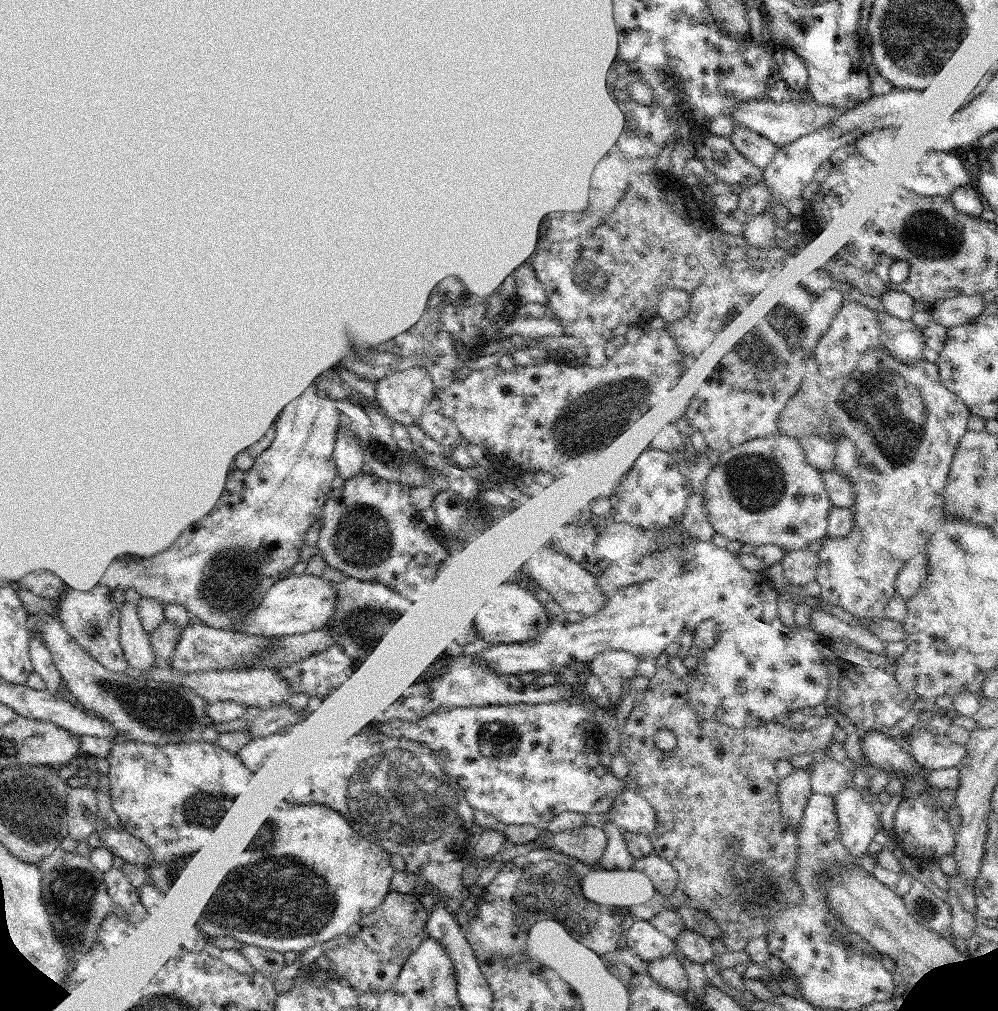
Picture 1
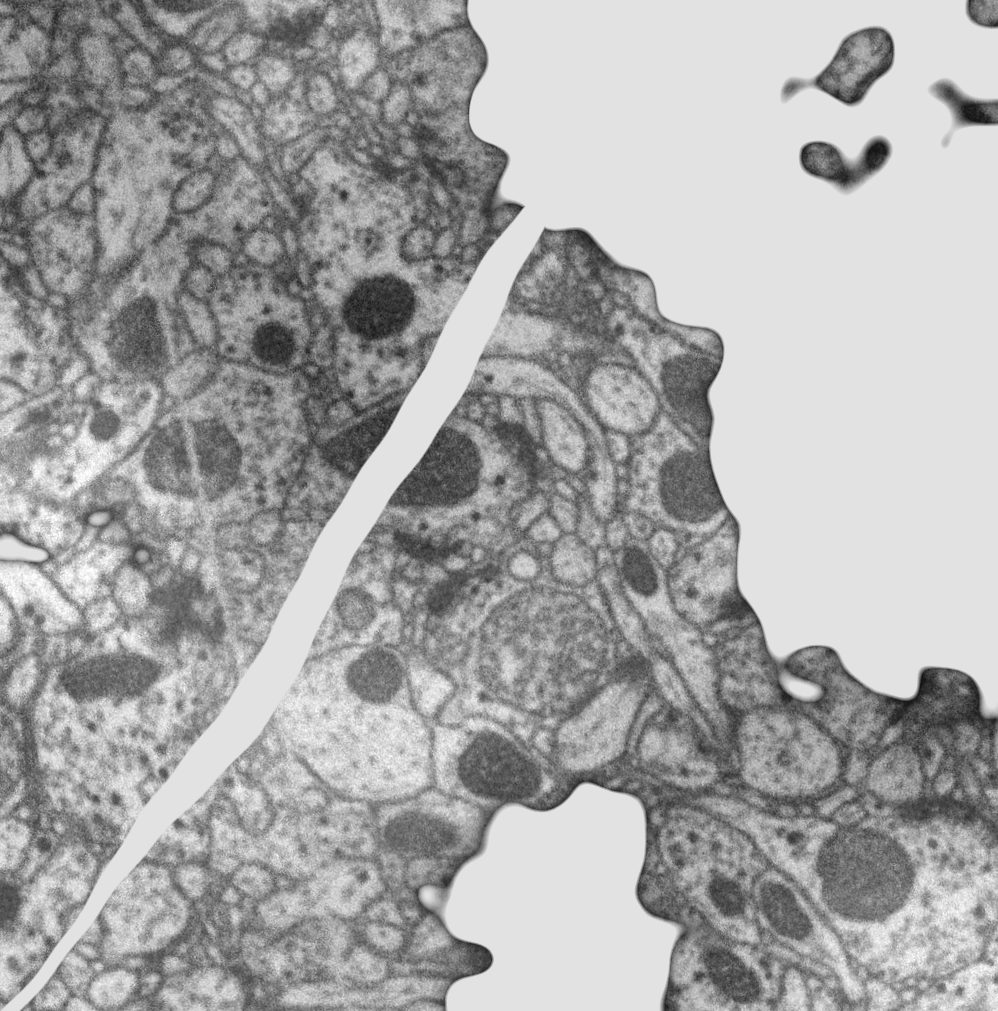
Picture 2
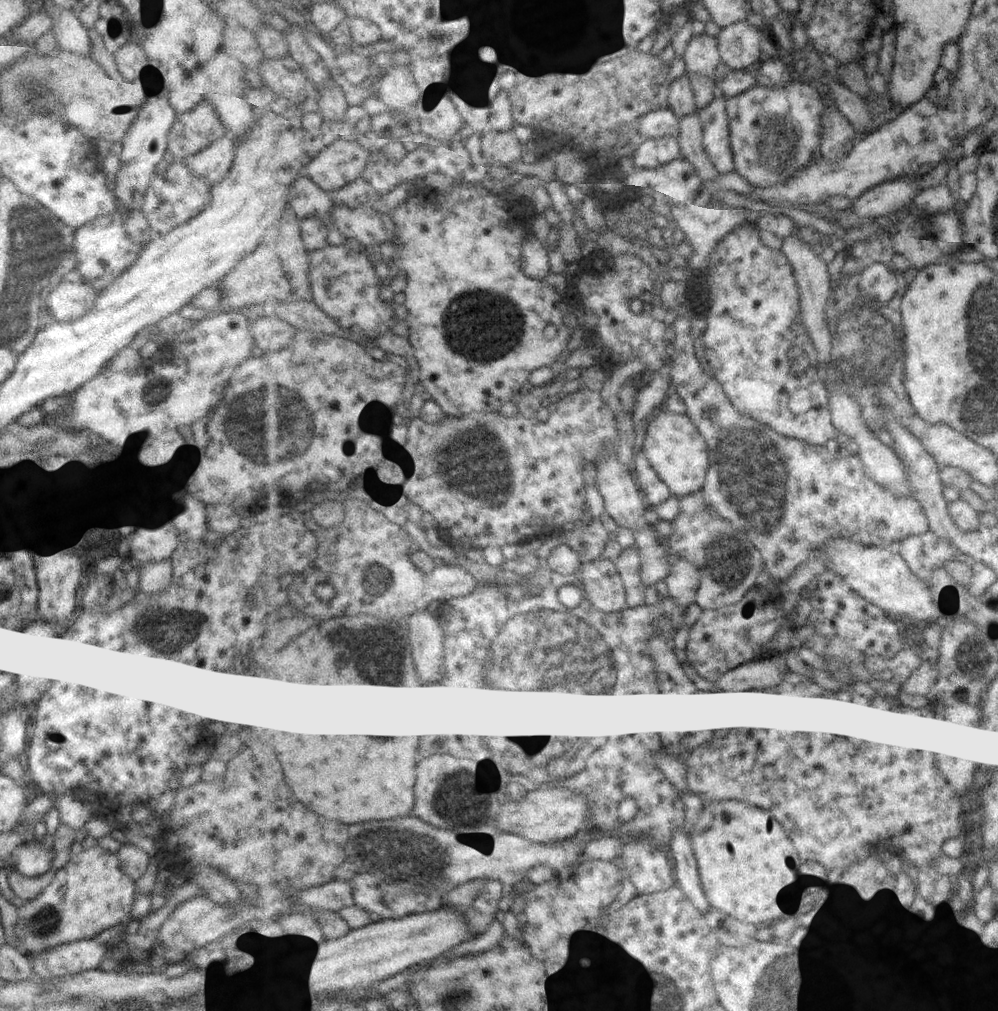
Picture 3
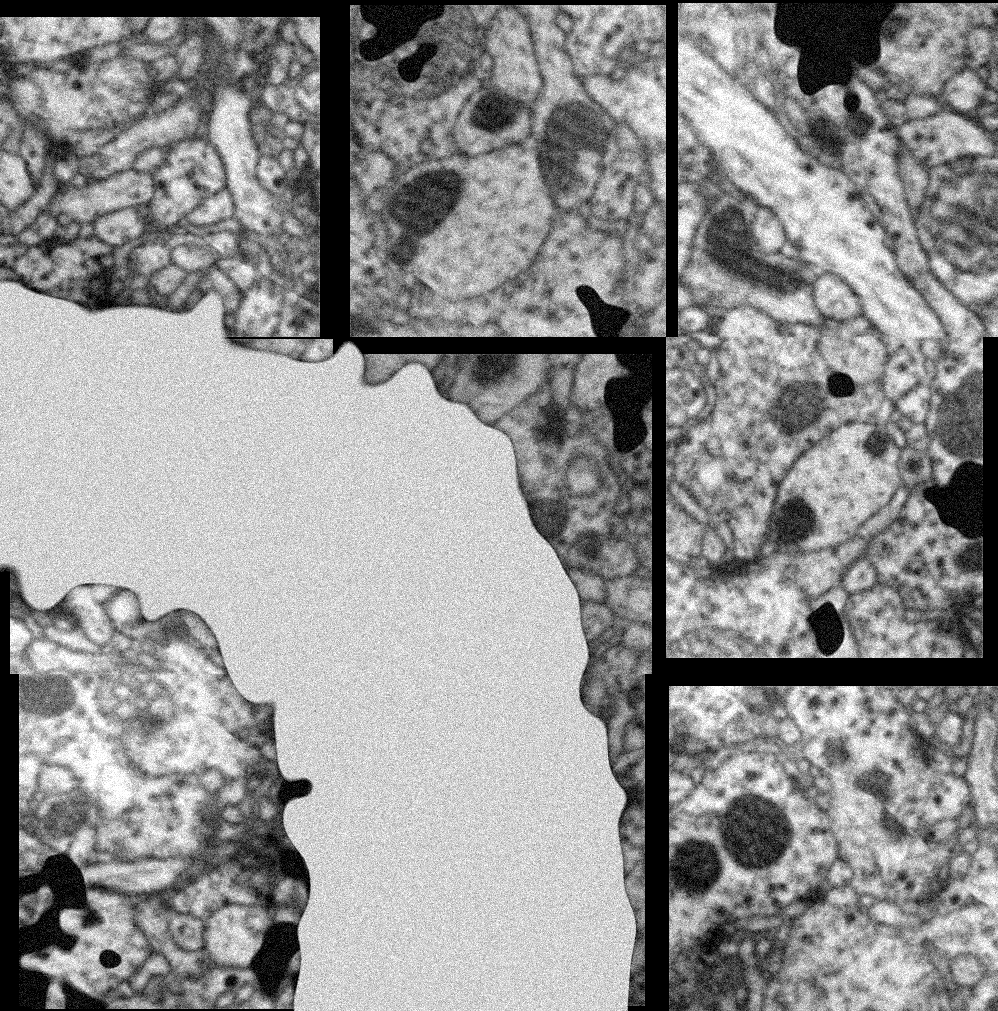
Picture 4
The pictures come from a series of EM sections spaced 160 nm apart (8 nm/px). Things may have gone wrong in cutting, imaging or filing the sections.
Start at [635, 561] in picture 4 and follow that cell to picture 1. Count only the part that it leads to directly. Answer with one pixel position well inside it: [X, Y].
[370, 532]

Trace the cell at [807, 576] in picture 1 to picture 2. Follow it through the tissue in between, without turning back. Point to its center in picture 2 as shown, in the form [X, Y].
[261, 247]

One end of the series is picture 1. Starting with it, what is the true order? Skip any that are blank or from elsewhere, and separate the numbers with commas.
1, 2, 3, 4

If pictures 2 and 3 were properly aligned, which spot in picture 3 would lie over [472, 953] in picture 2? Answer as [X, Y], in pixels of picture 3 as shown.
[398, 974]

